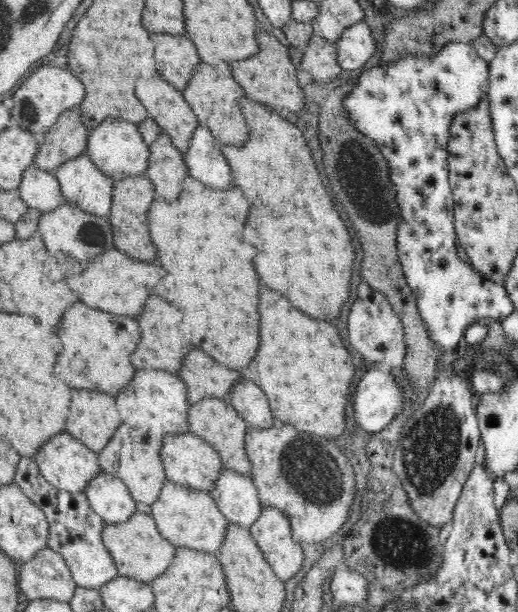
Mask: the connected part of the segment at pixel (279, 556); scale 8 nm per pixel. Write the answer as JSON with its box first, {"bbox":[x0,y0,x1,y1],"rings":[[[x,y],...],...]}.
{"bbox":[249,506,304,581],"rings":[[[263,506],[262,513],[249,528],[262,555],[283,581],[292,579],[304,561],[300,543],[292,537],[290,520],[275,507]]]}

